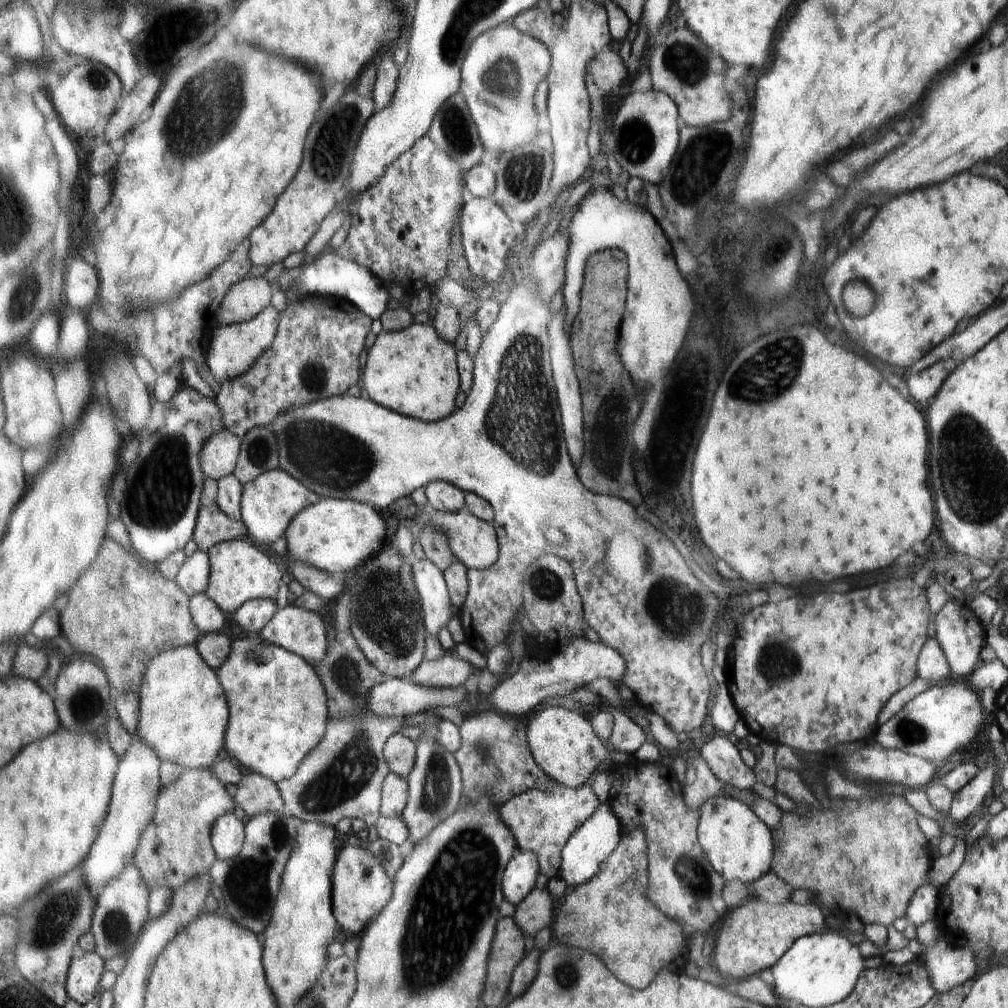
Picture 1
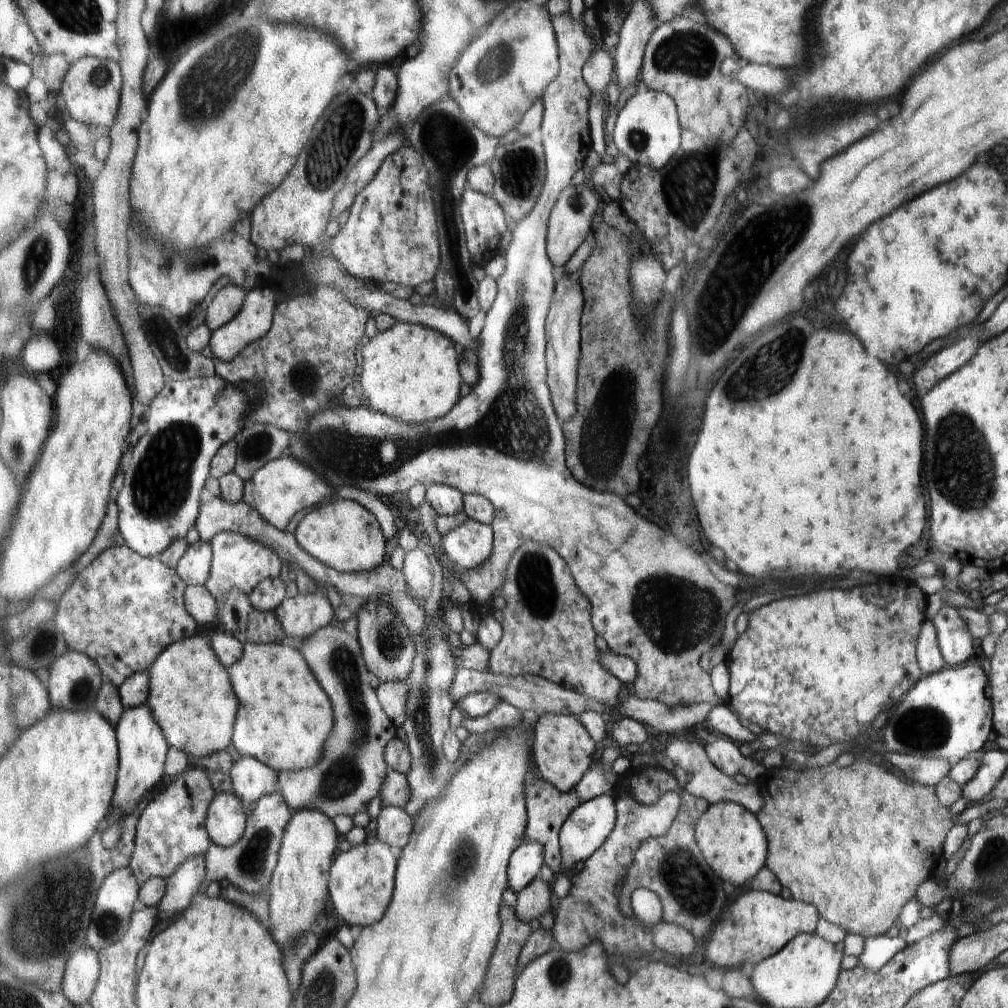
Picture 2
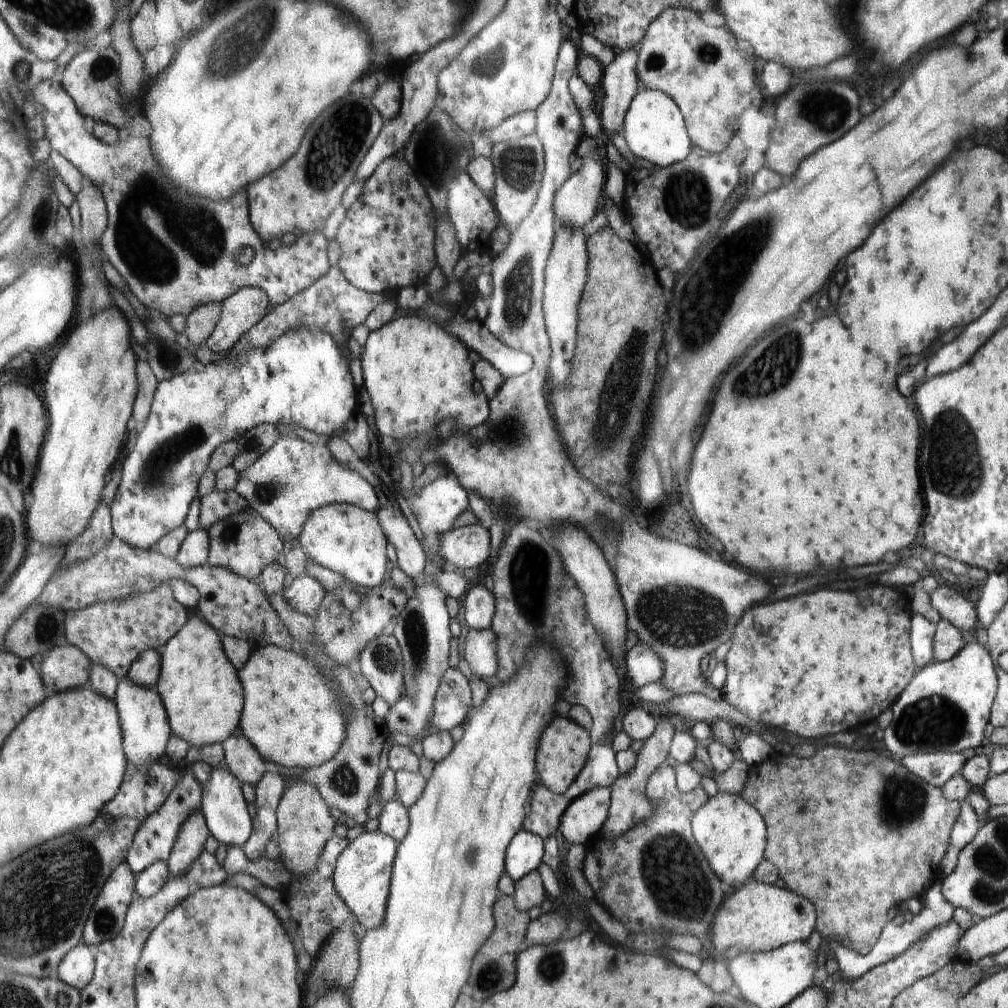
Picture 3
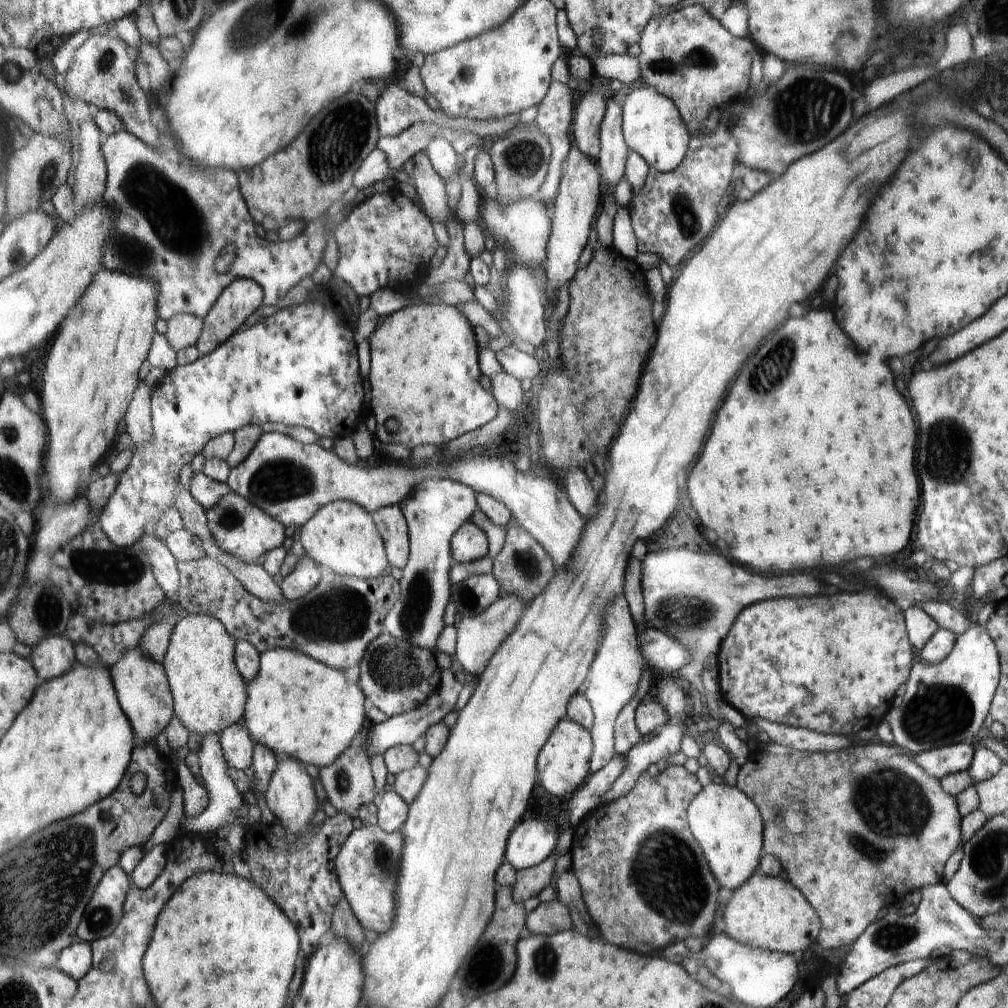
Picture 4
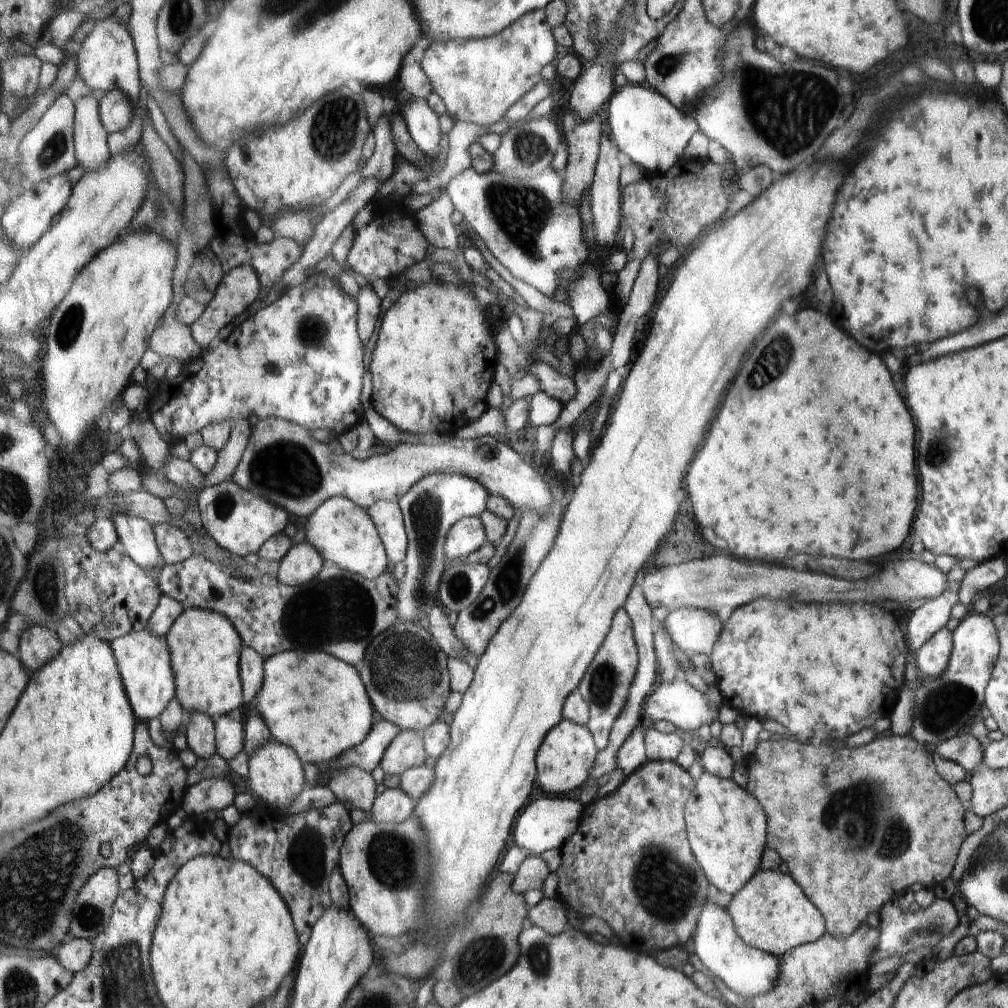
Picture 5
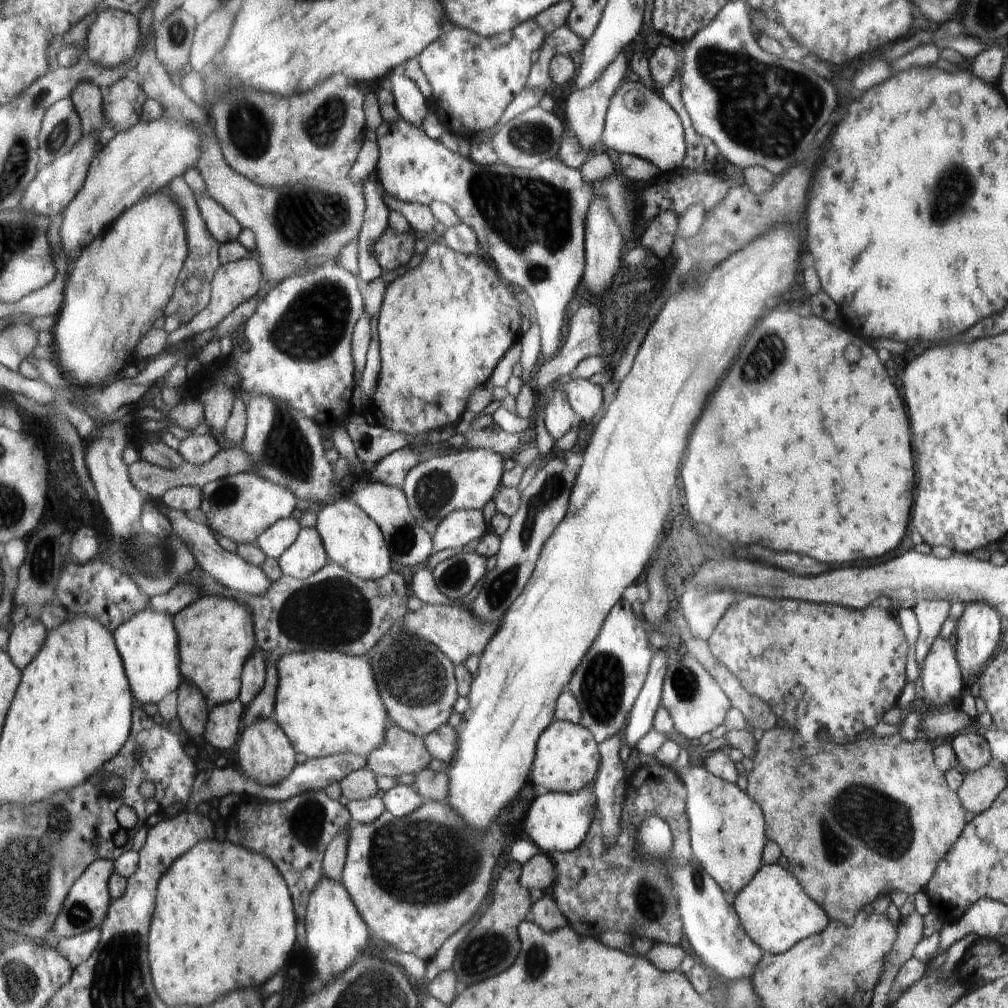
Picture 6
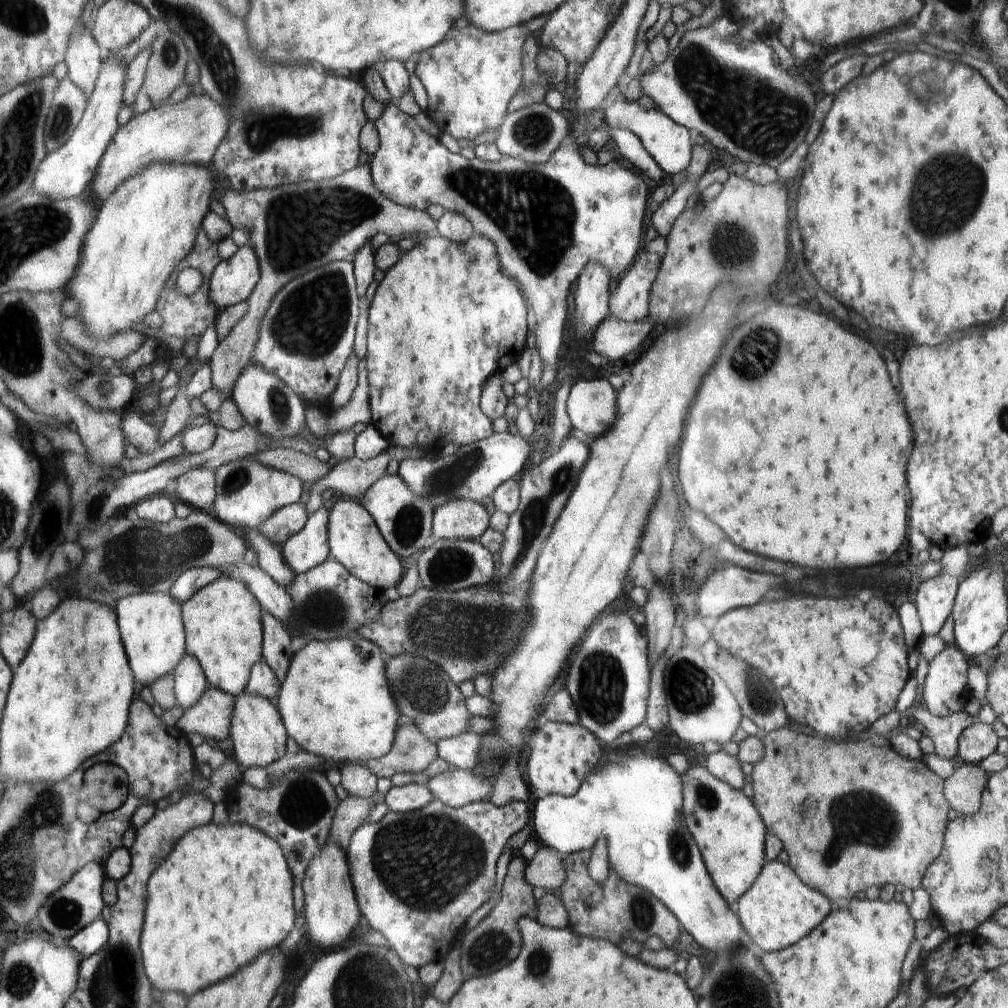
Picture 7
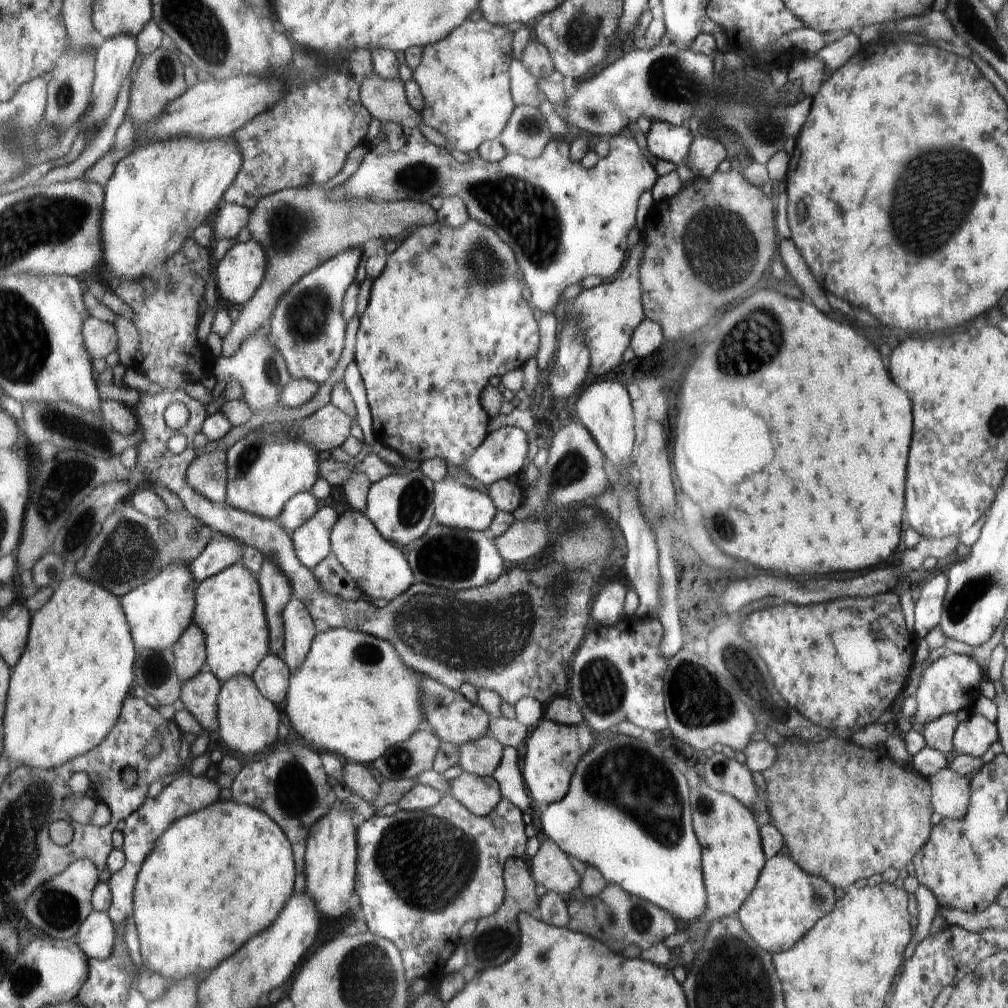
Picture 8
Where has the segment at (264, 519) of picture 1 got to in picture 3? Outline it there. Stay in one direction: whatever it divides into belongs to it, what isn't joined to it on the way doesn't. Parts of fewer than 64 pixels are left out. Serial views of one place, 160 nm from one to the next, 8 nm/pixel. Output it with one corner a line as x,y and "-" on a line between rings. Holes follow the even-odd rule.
282,436
256,463
249,466
245,471
239,472
234,491
245,497
249,501
249,508
266,519
286,542
293,541
295,543
300,538
306,520
317,509
332,503
348,503
367,511
376,511
380,508
382,501
382,497
379,496
373,486
359,473
339,463
328,447
314,447
309,442
302,442
298,436

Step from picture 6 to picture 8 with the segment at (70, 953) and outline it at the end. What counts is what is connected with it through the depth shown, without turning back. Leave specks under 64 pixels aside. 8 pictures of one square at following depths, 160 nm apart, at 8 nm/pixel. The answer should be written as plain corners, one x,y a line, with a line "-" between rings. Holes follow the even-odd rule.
94,911
81,924
73,941
90,959
106,960
116,948
117,929
107,911

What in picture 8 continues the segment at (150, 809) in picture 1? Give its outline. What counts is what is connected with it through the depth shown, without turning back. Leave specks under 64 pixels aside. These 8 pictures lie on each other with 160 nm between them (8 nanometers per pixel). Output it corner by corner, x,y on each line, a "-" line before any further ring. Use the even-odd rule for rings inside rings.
173,564
145,585
128,591
122,604
126,604
126,616
130,616
130,624
134,624
134,640
138,640
139,653
172,650
193,622
198,586
189,565

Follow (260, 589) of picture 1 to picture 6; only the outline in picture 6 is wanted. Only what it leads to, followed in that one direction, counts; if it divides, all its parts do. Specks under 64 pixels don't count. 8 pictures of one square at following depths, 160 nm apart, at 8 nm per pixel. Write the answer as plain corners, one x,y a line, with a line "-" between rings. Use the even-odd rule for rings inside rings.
252,471
226,475
201,487
200,510
206,514
208,526
220,536
226,536
239,544
254,543
262,532
280,519
290,517
296,508
296,494
289,489
267,481

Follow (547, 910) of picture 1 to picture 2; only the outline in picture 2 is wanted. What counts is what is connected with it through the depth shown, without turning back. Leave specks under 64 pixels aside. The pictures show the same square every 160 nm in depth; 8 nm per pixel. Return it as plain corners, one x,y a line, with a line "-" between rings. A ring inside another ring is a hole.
538,876
525,891
517,893
517,916
526,923
539,920
542,914
551,908
552,893
551,884

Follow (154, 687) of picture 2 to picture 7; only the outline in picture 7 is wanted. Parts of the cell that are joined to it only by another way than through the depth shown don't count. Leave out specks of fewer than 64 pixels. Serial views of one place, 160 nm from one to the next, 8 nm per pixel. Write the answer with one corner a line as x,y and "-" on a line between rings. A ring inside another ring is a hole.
222,574
182,606
186,654
200,662
210,687
235,697
242,694
254,664
263,658
264,622
260,622
257,597
241,581

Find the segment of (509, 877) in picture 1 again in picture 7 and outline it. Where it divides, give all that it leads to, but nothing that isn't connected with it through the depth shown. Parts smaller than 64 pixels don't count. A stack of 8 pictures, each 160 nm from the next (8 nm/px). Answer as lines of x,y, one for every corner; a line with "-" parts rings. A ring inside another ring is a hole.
622,756
620,762
614,762
614,770
604,776
600,774
602,772
593,774
582,783
576,795
567,797
549,794
538,799
534,806
533,832
537,833
546,846
557,849
562,854
591,850
600,838
606,838
610,868
626,882
641,886
658,897
674,913
679,925
684,926
698,946
717,955
726,955
747,942
734,908
724,900
712,882
698,846
694,844
686,824
682,824
683,790
680,774
674,772
664,760
648,756

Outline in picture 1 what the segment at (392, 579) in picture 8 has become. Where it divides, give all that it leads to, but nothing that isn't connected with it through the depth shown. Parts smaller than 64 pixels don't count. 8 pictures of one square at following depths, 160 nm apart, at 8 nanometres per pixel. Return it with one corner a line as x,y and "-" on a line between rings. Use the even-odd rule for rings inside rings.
321,497
316,504
306,507
289,524
284,534
287,553
294,563
308,565
318,570
336,574
360,566
380,546
386,526
376,514
373,505
353,501

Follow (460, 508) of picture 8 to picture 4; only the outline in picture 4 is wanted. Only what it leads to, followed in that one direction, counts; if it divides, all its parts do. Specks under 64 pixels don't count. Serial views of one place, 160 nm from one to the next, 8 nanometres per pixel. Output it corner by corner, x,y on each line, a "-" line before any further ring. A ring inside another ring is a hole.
473,522
462,524
452,538
453,560
457,563
472,563
489,554
489,539
485,529

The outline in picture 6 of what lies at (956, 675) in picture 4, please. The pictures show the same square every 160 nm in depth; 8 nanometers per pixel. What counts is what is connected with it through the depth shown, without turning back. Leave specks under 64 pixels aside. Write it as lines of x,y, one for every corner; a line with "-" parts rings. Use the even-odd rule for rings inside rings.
982,602
966,605
963,615
957,619
955,626
957,647
955,651
957,652
956,658
963,674
964,688
970,688
970,686
966,686
971,680
970,676
973,673
980,675
998,650
1003,636
1000,619
1001,617
991,605
986,605

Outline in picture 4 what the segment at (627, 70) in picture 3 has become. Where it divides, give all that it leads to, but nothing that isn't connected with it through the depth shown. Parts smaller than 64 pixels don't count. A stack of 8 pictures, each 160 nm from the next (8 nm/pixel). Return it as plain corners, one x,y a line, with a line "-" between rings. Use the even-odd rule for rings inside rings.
612,97
606,101
607,107
599,132
601,149
597,162
605,186
608,187
617,186
618,180
624,176
624,162
627,162
628,148
624,137
622,106

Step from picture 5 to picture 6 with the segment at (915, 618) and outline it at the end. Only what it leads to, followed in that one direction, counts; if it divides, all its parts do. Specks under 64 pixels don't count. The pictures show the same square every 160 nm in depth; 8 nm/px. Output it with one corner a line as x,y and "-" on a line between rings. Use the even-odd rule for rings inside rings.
932,599
919,602
913,609
919,622
919,633
915,642
914,654
919,664
928,654
931,644
940,635
940,629
951,604
947,600

